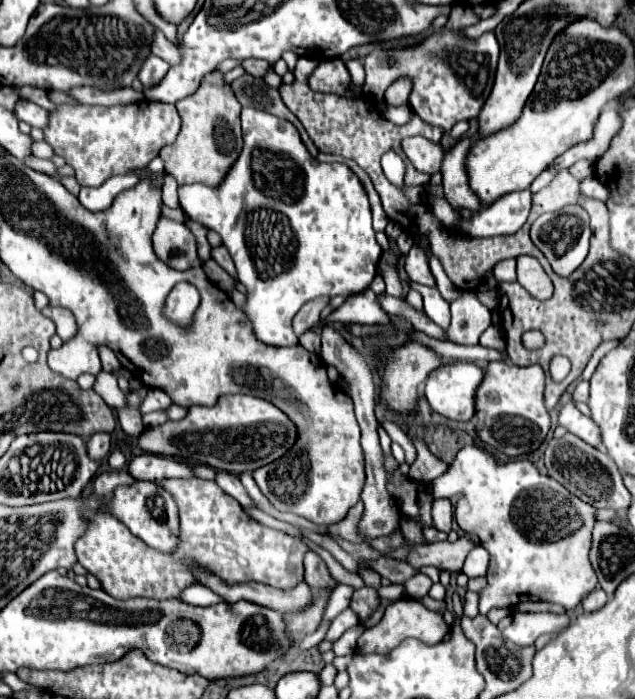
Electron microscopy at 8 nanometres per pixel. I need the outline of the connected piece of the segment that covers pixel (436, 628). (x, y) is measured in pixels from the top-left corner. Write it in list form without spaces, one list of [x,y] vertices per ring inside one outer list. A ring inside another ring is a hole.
[[[402,597],[394,603],[388,605],[388,615],[384,615],[384,619],[368,629],[366,633],[370,633],[370,647],[368,649],[360,649],[358,645],[358,651],[360,653],[390,653],[394,647],[398,647],[406,637],[416,637],[416,639],[422,639],[424,643],[428,645],[436,645],[438,641],[444,639],[444,635],[450,631],[450,627],[444,623],[442,615],[440,613],[434,613],[430,609],[426,609],[420,601],[416,599],[410,599],[410,597]]]

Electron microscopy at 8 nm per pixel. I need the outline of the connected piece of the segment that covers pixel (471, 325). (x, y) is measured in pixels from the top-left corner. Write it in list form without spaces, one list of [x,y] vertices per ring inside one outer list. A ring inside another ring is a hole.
[[[464,291],[450,303],[450,309],[452,321],[444,331],[446,339],[458,345],[478,345],[480,335],[490,325],[490,311],[478,301],[478,295]]]

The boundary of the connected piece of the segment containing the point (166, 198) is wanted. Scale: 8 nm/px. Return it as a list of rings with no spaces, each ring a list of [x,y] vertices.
[[[170,173],[164,175],[162,201],[164,201],[164,205],[170,207],[170,209],[178,209],[178,207],[180,207],[180,201],[178,201],[178,183],[176,183],[176,179],[174,179]]]

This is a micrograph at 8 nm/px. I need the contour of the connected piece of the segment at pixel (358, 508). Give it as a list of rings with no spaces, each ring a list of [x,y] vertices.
[[[358,501],[350,511],[348,511],[348,515],[340,521],[340,523],[336,523],[336,525],[332,525],[332,527],[328,527],[328,531],[332,533],[332,535],[340,535],[340,537],[344,537],[344,539],[348,539],[348,541],[354,541],[354,543],[360,543],[362,539],[358,537],[358,531],[356,531],[356,525],[358,525],[358,521],[360,521],[360,515],[362,515],[362,511],[364,511],[364,507],[362,507],[362,501]]]

